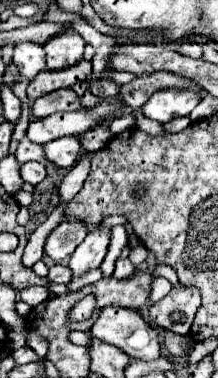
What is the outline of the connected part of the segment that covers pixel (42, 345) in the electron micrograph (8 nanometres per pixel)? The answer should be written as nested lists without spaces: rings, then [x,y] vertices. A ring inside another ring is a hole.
[[[26,326],[26,328],[28,328],[26,344],[28,344],[38,356],[46,356],[46,352],[48,352],[48,340],[44,340],[40,334],[36,334],[34,330],[30,330],[30,326]]]

